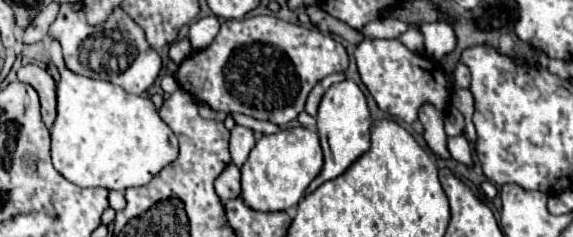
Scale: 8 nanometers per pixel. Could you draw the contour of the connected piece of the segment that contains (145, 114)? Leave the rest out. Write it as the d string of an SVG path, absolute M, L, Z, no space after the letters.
M50 42L48 46L52 62L58 66L60 82L56 84L56 96L58 96L58 116L52 126L52 164L54 168L72 184L78 186L104 186L108 190L120 190L124 192L130 186L144 186L148 184L164 166L176 160L178 156L178 140L174 132L162 122L158 116L156 106L150 98L128 94L124 88L106 82L106 80L94 80L84 78L78 74L72 74L64 68L60 46L58 42Z

